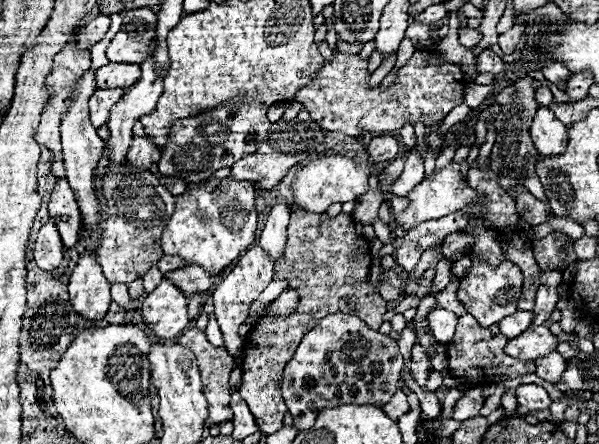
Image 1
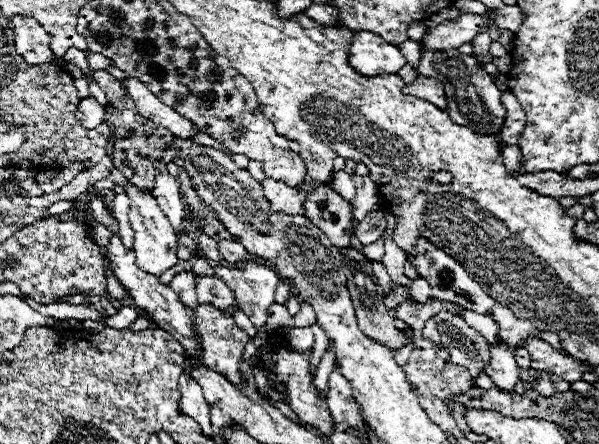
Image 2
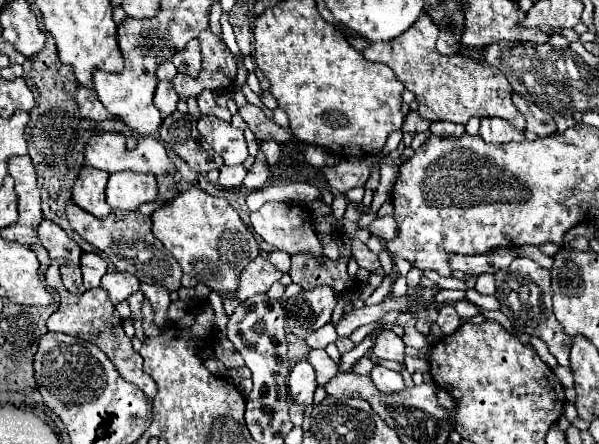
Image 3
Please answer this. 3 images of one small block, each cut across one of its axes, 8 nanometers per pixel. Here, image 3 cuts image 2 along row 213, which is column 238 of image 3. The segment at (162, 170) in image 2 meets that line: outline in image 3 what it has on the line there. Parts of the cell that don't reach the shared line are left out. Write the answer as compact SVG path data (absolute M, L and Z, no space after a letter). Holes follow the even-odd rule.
M238 164L238 166L222 166L220 168L218 184L224 186L224 188L234 188L234 186L240 186L242 184L244 176L246 176L244 164Z

